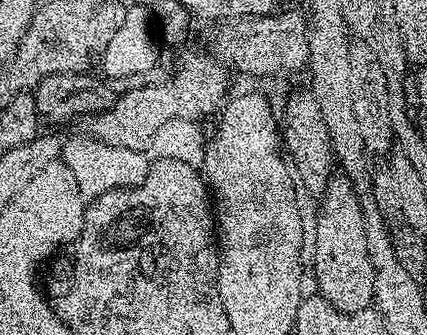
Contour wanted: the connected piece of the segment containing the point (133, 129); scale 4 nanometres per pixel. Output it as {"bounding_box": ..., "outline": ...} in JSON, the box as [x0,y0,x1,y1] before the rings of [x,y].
{"bounding_box":[87,54,229,151],"outline":[[[211,54],[188,55],[165,83],[152,81],[145,86],[131,89],[130,92],[121,94],[105,111],[91,116],[87,120],[87,134],[106,145],[143,151],[151,144],[158,129],[166,125],[166,121],[199,120],[200,115],[215,116],[229,94],[227,74],[229,72]]]}

